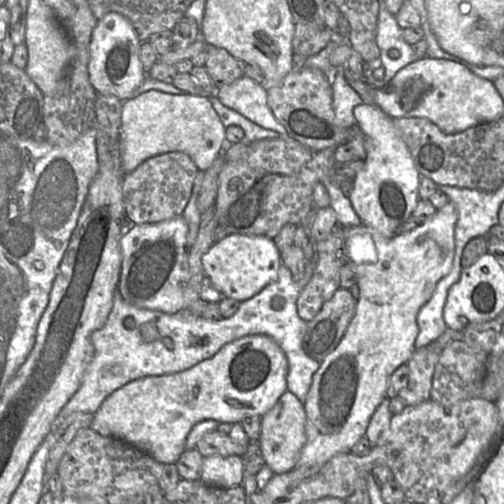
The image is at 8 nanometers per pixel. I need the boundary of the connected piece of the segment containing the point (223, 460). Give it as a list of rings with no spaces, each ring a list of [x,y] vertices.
[[[210,456],[203,458],[200,481],[217,488],[241,485],[244,478],[244,462],[241,456]]]

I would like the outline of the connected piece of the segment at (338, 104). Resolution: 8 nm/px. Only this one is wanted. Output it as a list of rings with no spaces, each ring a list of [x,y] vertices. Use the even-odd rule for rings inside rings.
[[[345,66],[337,68],[338,72],[332,84],[332,106],[338,123],[345,128],[351,128],[357,123],[353,109],[362,104],[363,100],[345,80],[342,70]]]

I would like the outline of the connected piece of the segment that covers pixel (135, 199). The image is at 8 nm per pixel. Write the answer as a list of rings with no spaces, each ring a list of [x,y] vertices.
[[[183,152],[163,153],[145,160],[124,176],[122,188],[126,222],[136,225],[157,223],[182,215],[197,173],[195,163]]]

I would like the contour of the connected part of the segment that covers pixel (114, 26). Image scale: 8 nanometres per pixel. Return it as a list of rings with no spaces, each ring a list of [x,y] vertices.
[[[109,12],[99,19],[89,43],[89,81],[97,94],[114,95],[123,102],[134,97],[135,91],[145,79],[139,59],[139,41],[131,22],[117,12]]]

